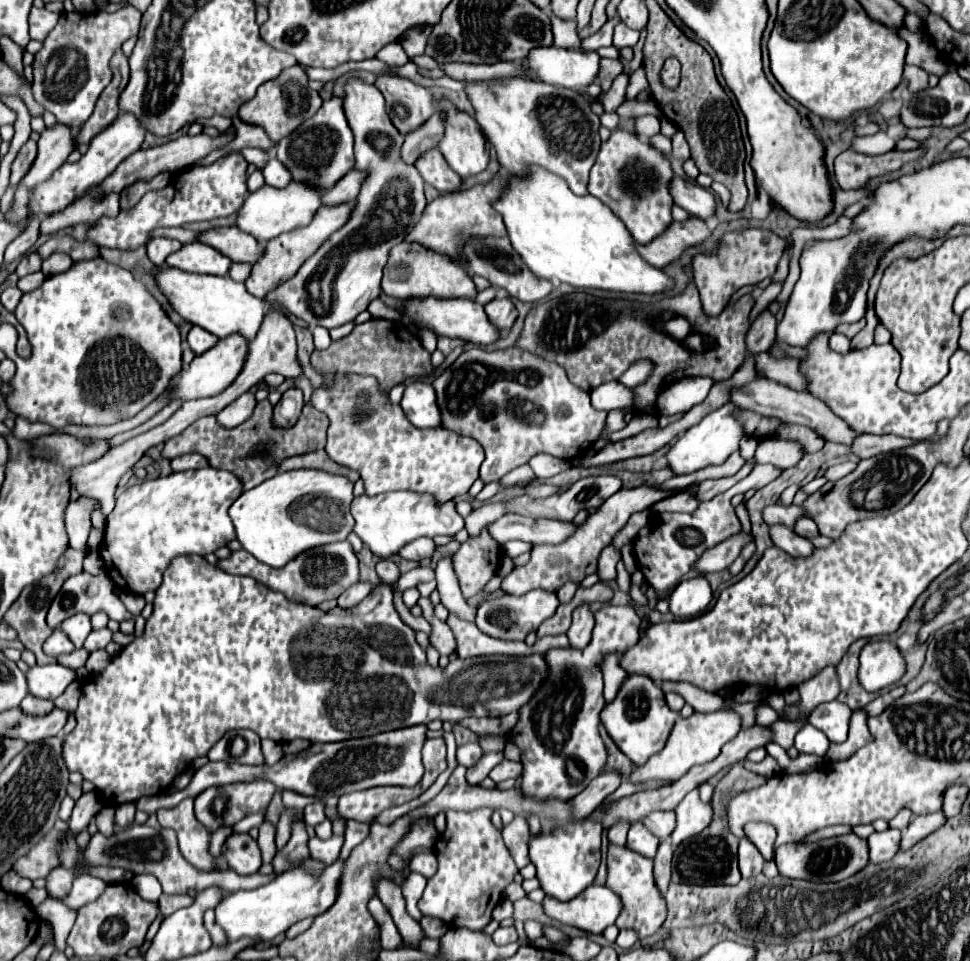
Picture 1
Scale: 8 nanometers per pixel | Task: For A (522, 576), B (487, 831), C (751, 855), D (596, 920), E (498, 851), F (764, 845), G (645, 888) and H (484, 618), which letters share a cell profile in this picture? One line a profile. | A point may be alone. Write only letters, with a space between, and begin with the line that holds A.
A
B E
C
D
F
G
H

